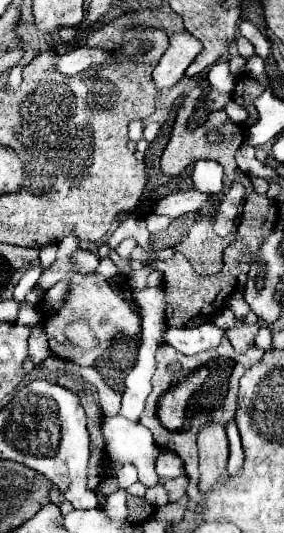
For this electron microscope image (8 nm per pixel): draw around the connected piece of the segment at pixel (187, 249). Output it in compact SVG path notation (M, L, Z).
M209 203L201 209L201 219L189 229L189 235L177 244L174 249L179 253L183 253L189 263L193 265L193 269L199 273L199 275L215 275L221 271L223 267L223 251L229 246L235 239L236 230L232 231L227 237L219 237L215 231L213 231L213 221L209 217Z

